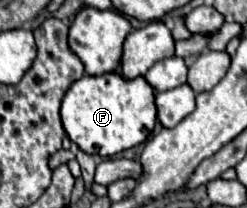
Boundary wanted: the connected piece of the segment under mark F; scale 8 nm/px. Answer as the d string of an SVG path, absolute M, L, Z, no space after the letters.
M118 72L100 76L84 74L62 100L62 124L70 140L92 156L114 156L148 138L156 124L154 90L144 76L126 80Z

